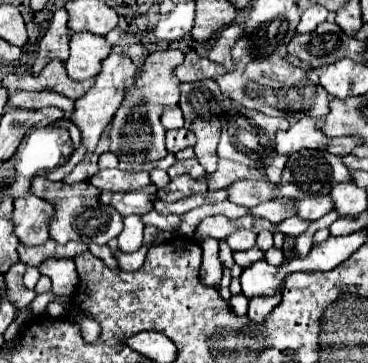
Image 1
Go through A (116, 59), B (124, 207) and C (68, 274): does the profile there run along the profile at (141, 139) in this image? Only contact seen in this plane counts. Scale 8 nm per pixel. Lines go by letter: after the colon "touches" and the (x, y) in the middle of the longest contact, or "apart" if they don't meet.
A: touches (120, 104)
B: apart
C: apart

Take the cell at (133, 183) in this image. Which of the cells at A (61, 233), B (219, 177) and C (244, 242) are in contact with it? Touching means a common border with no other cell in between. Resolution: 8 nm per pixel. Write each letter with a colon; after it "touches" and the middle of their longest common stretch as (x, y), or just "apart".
A: touches (94, 186)
B: apart
C: apart

